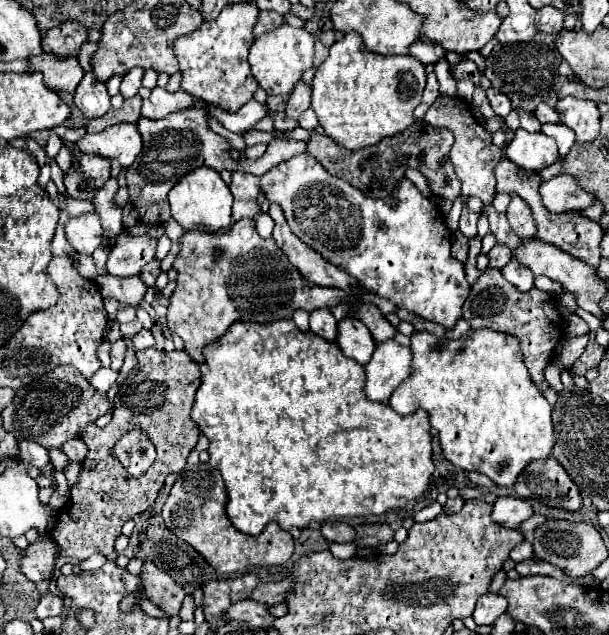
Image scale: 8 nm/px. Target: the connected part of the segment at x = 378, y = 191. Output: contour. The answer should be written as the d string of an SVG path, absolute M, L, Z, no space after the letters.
M414 122L402 134L384 138L380 144L356 152L354 150L348 152L346 148L332 142L332 138L318 134L316 130L308 132L310 132L310 140L306 142L308 154L312 154L332 176L350 182L354 188L362 190L368 198L386 198L396 186L398 178L404 176L404 170L408 166L418 168L432 182L434 194L448 200L454 200L460 194L460 180L456 178L452 162L448 158L448 152L454 144L454 136L444 128L432 128L426 122Z

